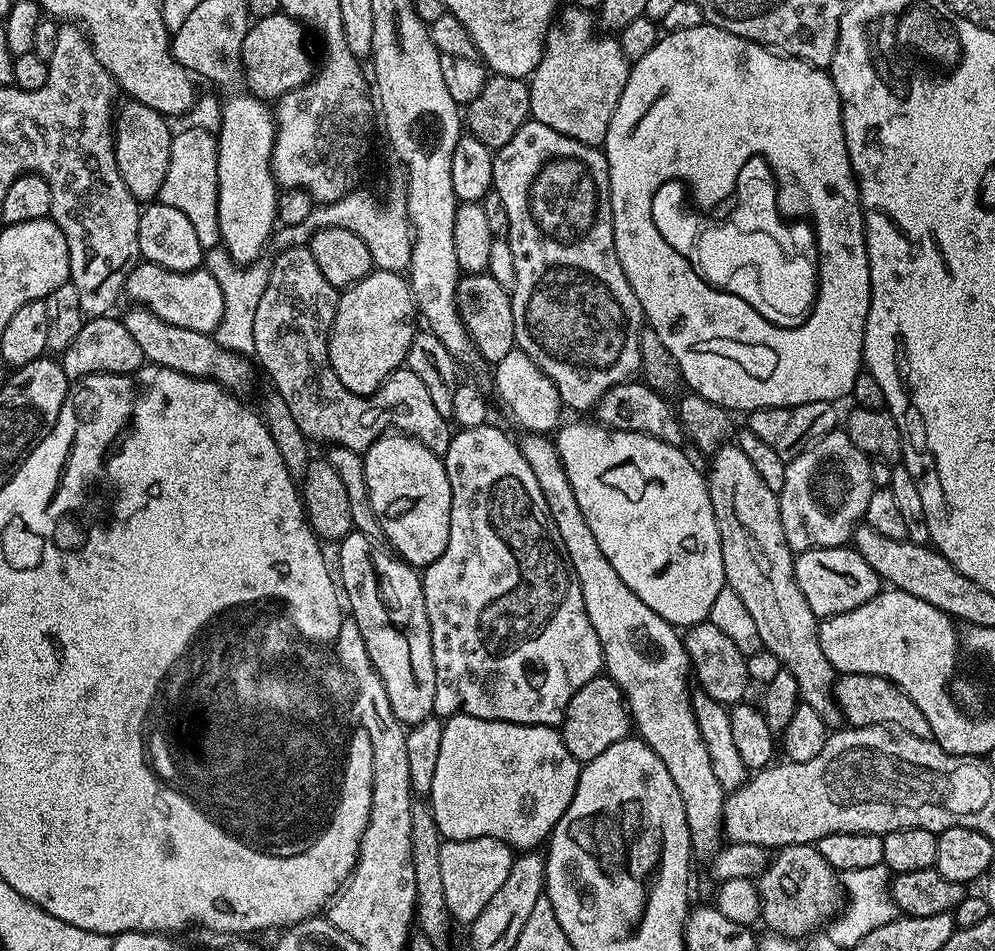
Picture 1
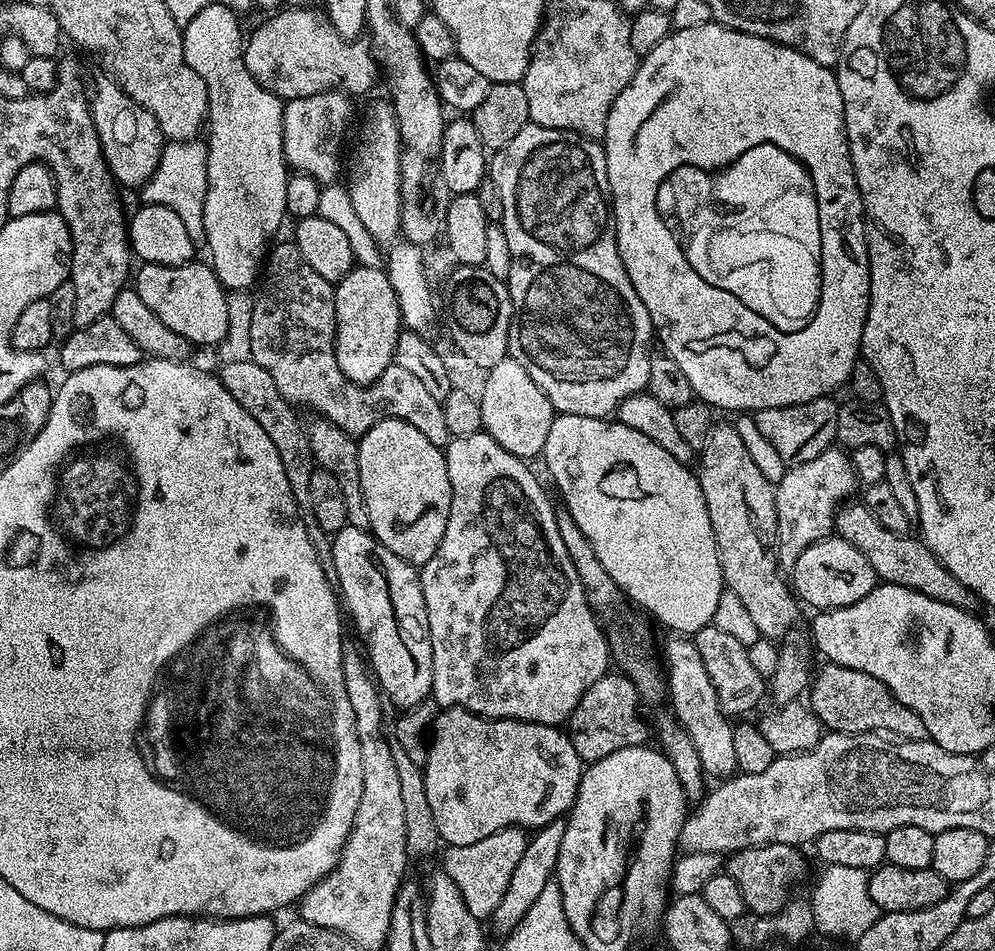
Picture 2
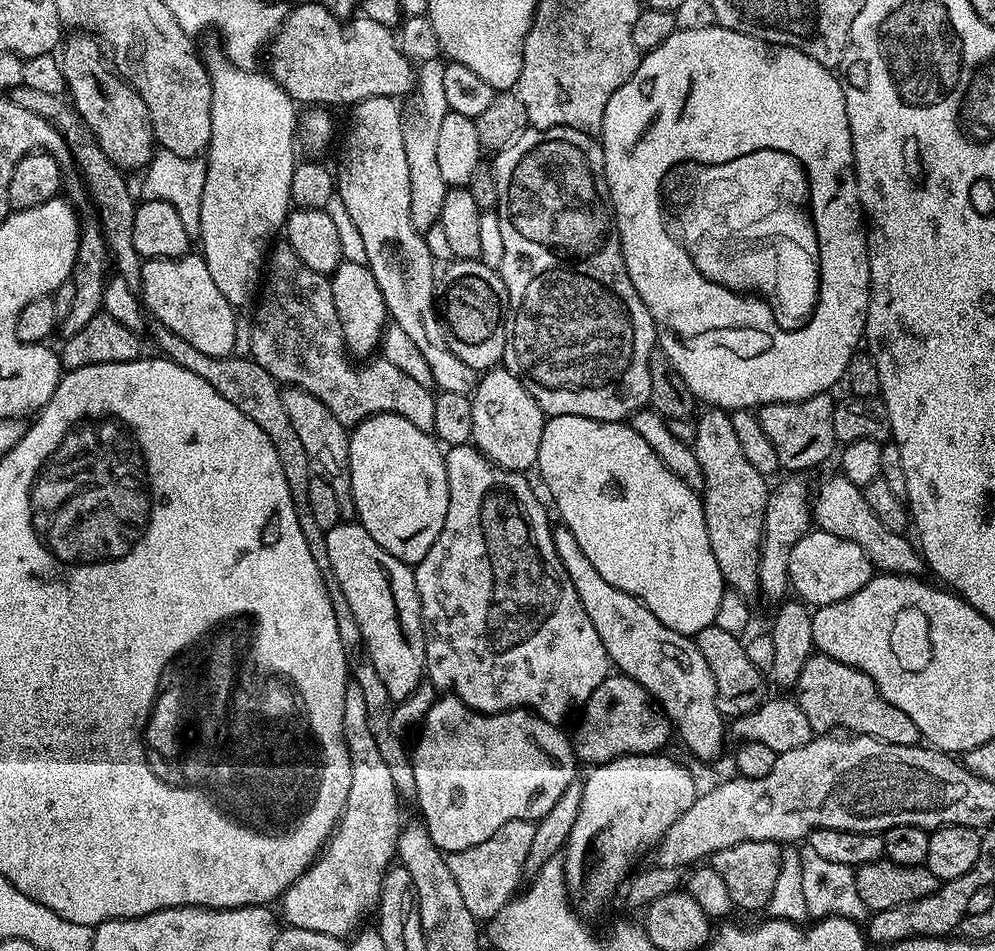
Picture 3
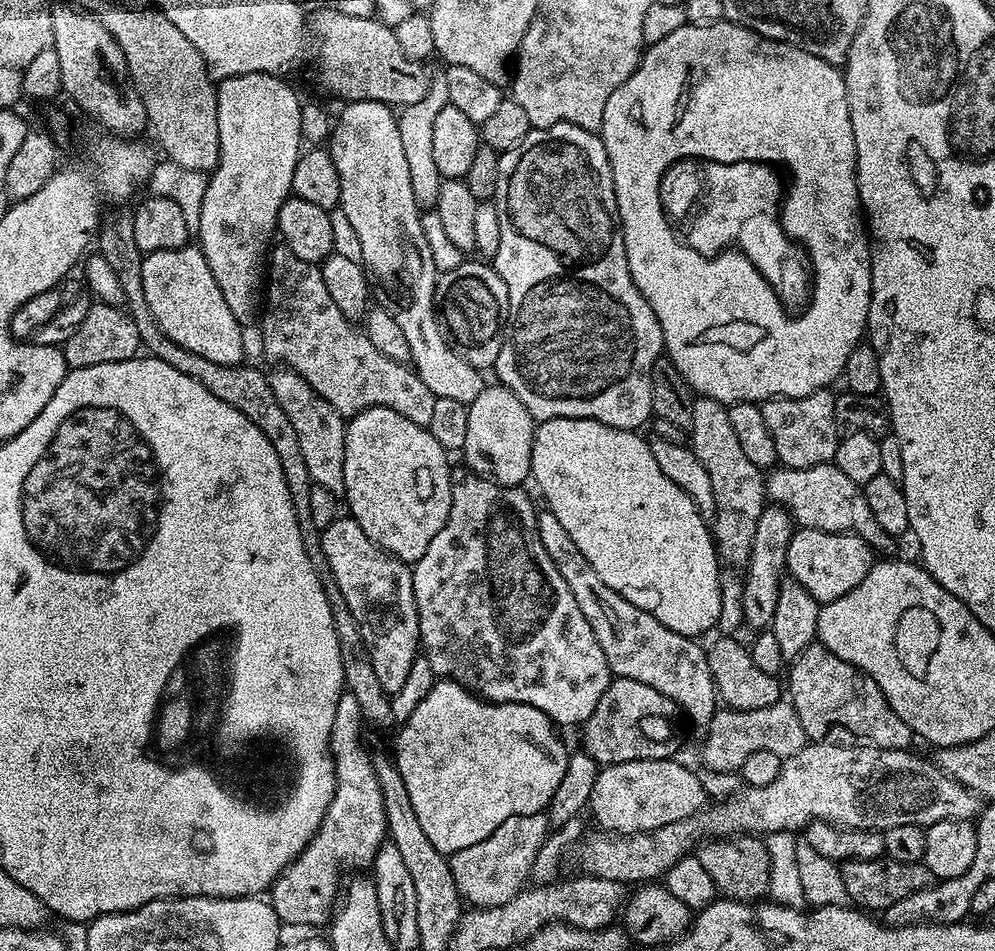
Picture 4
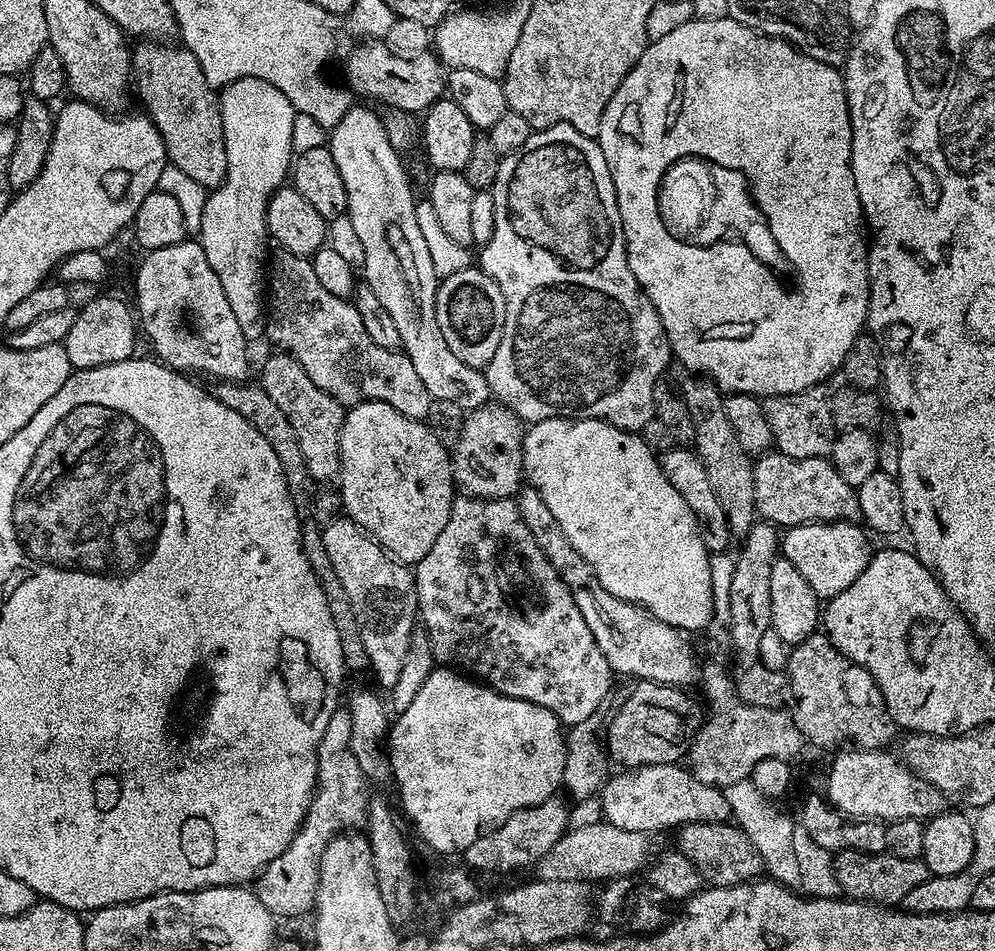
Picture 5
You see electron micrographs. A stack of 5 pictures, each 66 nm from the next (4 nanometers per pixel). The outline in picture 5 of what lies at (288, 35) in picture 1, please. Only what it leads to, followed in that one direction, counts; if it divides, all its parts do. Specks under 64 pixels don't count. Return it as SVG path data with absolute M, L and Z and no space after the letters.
M368 38L344 60L344 76L347 87L357 97L369 96L389 104L389 109L405 114L423 114L433 102L446 92L446 68L431 51L417 56L399 56L389 50L379 39Z

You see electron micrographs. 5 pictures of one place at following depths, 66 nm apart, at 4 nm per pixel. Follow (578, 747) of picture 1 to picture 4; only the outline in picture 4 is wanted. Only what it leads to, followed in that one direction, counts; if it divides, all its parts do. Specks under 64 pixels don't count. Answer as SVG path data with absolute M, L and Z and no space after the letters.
M617 676L606 686L606 694L598 698L594 714L582 725L582 748L601 766L639 760L671 760L680 748L680 724L682 713L666 694L658 694L658 690L646 686L646 682Z

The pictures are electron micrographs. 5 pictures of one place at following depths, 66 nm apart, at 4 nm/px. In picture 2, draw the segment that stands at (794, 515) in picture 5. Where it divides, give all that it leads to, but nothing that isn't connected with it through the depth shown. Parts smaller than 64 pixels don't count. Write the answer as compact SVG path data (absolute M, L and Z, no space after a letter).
M863 502L841 504L836 514L834 532L839 539L850 542L850 546L859 550L862 558L874 566L877 581L918 590L918 594L926 594L926 598L938 598L938 602L946 602L950 606L969 610L977 607L976 596L966 586L962 586L962 582L958 582L958 578L954 578L954 574L942 566L942 562L938 562L936 555L925 546L923 540L912 534L894 534L886 530L886 526L878 526L874 514L866 510Z

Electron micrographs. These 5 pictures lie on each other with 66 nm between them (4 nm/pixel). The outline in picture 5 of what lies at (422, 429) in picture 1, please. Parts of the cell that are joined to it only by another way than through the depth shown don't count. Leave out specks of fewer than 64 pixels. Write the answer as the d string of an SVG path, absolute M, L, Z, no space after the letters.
M277 251L277 256L270 260L270 271L266 276L266 336L272 339L281 352L287 352L306 370L314 386L318 390L326 390L330 398L342 405L360 404L364 400L386 402L398 410L398 414L406 414L406 418L424 420L430 409L432 396L422 383L422 378L414 371L414 362L402 350L378 346L370 338L366 326L362 326L362 318L358 315L355 303L349 302L338 294L330 294L330 290L322 287L312 269L312 261L307 256Z

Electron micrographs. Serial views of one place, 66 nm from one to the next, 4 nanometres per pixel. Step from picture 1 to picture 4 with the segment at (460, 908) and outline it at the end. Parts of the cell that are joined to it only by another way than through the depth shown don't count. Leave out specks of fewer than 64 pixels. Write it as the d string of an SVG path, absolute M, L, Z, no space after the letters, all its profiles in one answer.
M544 812L506 818L490 838L482 838L482 842L474 842L474 846L466 846L466 850L448 856L454 886L474 908L493 908L510 902L529 883L534 858L538 858L538 850L542 850L549 835L550 821Z

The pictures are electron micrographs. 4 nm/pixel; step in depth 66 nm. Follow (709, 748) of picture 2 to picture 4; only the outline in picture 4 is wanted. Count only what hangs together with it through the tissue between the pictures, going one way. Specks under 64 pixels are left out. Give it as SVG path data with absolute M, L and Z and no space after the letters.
M541 511L536 521L542 546L546 546L546 554L550 554L554 566L558 566L558 574L562 574L566 586L570 586L570 594L574 594L578 610L586 614L586 622L590 622L590 630L594 630L594 638L598 638L602 654L606 654L613 677L634 678L638 682L646 682L646 686L654 686L658 694L666 694L666 698L674 701L687 723L689 720L694 727L707 729L718 711L716 683L710 674L707 651L699 648L693 637L662 626L651 612L634 606L610 590L610 586L598 578L590 562L586 562L578 546L574 546L570 534L552 512Z

